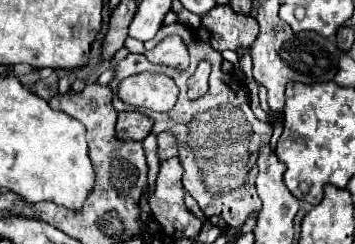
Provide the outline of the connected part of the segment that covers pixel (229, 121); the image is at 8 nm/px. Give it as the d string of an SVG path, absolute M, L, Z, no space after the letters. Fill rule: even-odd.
M175 23L175 25L165 25L157 31L157 35L151 41L145 41L145 49L155 47L163 37L177 33L189 47L191 53L191 67L183 73L177 73L171 67L161 67L149 63L145 53L131 53L123 61L117 63L115 67L115 77L111 79L111 87L115 87L121 79L143 73L143 71L153 71L153 73L165 73L169 75L177 87L179 87L179 101L175 107L167 113L155 113L149 109L141 109L143 115L149 115L153 119L153 135L161 131L171 131L179 143L179 159L183 165L183 187L191 193L191 197L199 203L201 211L205 217L221 215L229 227L243 227L245 219L261 209L261 199L255 189L255 177L257 177L257 157L259 149L269 143L273 135L273 127L267 121L259 121L249 105L249 93L247 87L243 87L241 81L233 75L225 75L221 71L223 57L219 51L215 51L209 43L199 41L189 25L185 23ZM207 59L211 63L211 81L209 81L209 91L207 95L201 97L201 101L191 101L187 99L187 79L193 75L197 69L199 61Z

